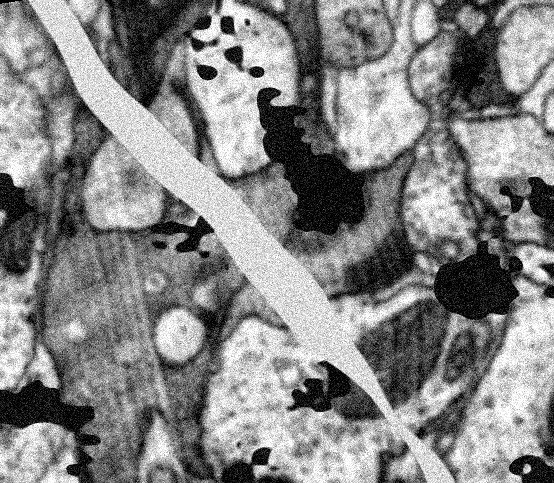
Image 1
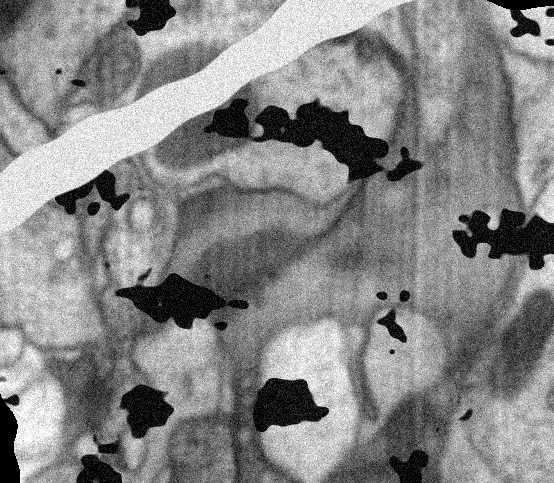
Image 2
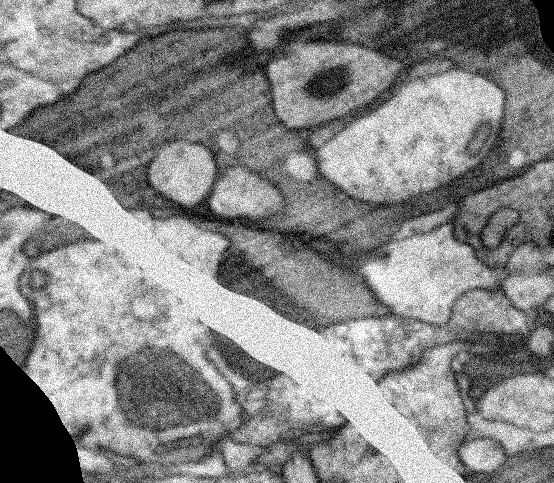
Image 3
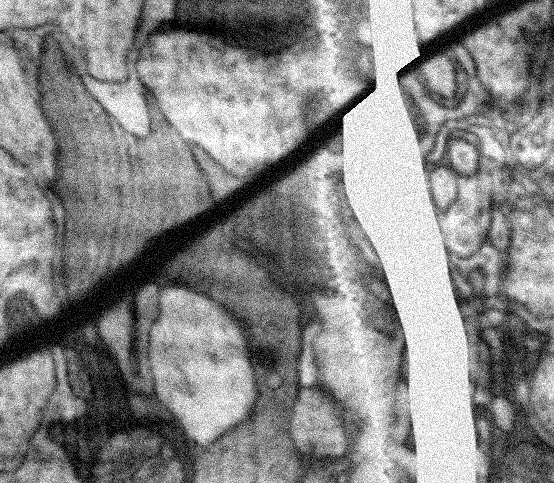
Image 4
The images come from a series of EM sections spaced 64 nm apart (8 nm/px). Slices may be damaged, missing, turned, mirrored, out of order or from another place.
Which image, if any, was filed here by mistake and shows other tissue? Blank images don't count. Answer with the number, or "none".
none

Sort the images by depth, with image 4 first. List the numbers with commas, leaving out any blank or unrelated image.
4, 2, 1, 3

